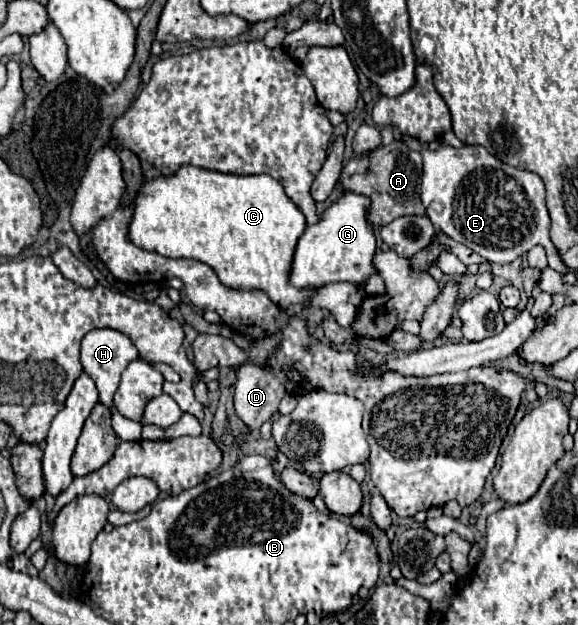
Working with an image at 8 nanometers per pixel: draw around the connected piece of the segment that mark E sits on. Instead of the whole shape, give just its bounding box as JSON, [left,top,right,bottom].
[421,144,553,264]

